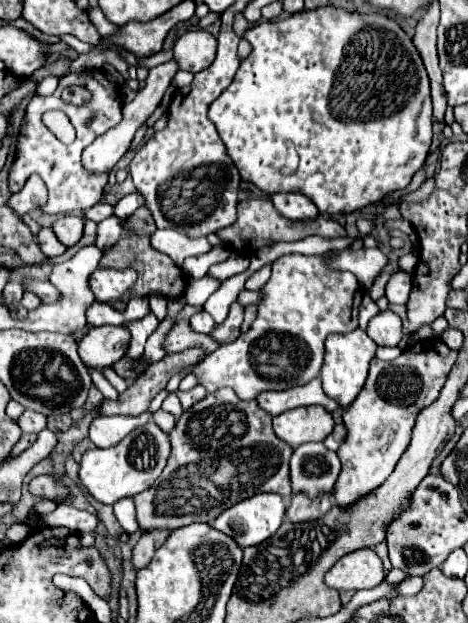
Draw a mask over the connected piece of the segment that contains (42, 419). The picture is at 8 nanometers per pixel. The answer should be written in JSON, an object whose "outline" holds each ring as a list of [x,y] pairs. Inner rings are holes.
{"outline":[[[25,410],[17,422],[19,422],[23,432],[35,432],[37,434],[37,432],[41,432],[47,426],[47,416],[41,416],[39,412]]]}

